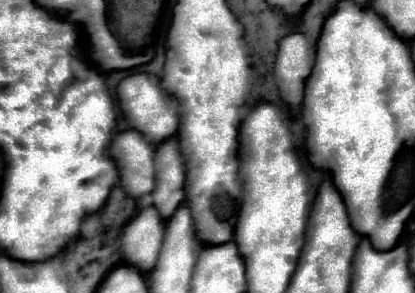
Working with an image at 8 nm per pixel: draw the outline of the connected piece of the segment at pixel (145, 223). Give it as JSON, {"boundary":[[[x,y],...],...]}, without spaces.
{"boundary":[[[144,208],[124,228],[120,238],[120,254],[126,264],[142,274],[150,274],[156,266],[158,250],[164,236],[164,224],[154,208]]]}

